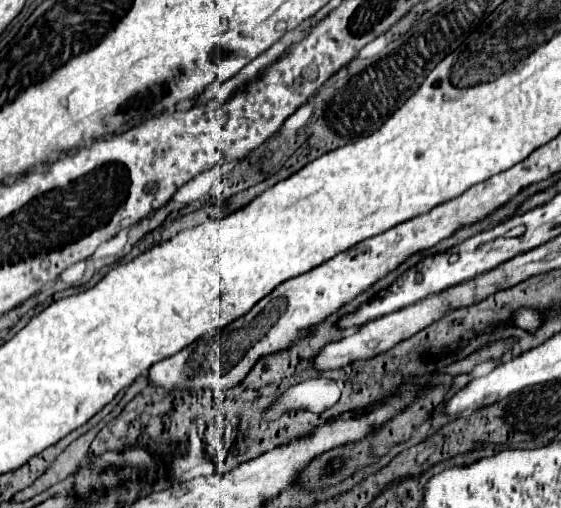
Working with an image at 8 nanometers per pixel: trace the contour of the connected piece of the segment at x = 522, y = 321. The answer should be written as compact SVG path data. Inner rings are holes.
M521 310L517 316L513 316L513 324L533 332L535 328L541 326L541 314L533 312L533 310Z

